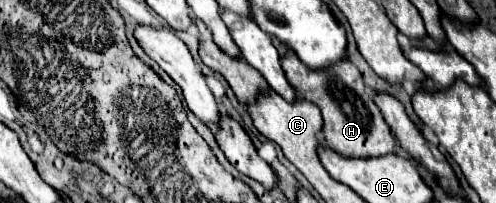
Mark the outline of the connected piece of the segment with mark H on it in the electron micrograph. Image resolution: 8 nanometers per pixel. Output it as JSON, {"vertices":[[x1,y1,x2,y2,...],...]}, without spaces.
{"vertices":[[289,52,283,58,283,70,295,92,321,110,325,146,345,158,373,158,395,154,395,138,391,136,391,130,385,124,373,96,365,90,361,72,349,60,343,60,331,70,309,70,293,52]]}

